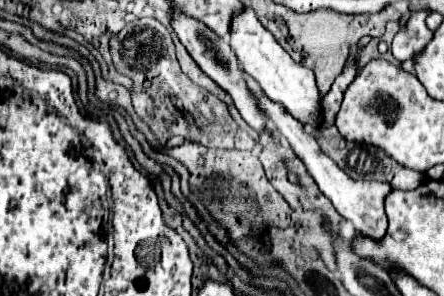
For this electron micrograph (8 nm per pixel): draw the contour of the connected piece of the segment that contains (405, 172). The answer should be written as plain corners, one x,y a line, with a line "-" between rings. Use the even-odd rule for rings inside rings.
401,166
401,168
395,172
391,186
393,186
393,188
399,188
399,190
415,190
425,178
427,178
425,172
417,172
417,170
411,170
411,168

